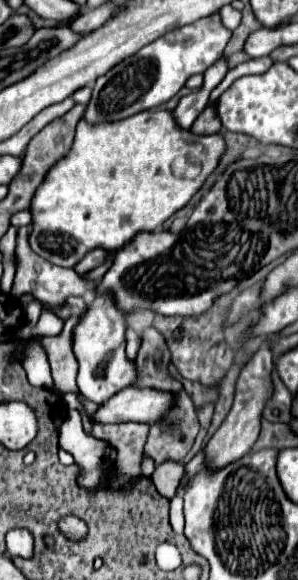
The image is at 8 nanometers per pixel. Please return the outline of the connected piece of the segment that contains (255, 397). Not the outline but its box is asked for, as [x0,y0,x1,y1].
[204,344,274,470]

